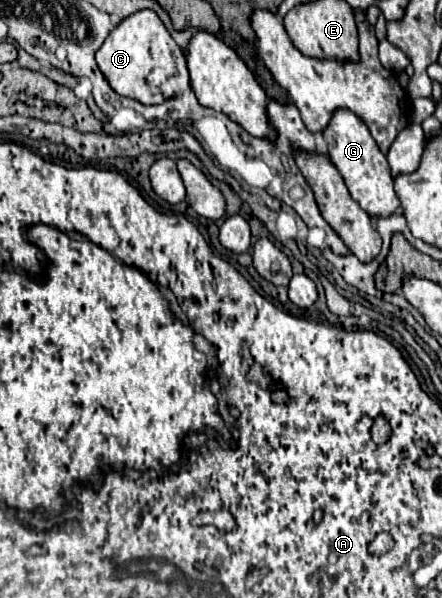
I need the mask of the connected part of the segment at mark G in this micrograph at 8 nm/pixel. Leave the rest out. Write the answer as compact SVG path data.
M337 110L323 132L329 144L329 156L339 174L343 176L351 196L361 204L361 208L373 218L385 218L395 214L399 208L399 198L393 190L393 178L389 172L389 164L385 154L379 150L377 142L369 134L369 128L351 112L351 110Z

